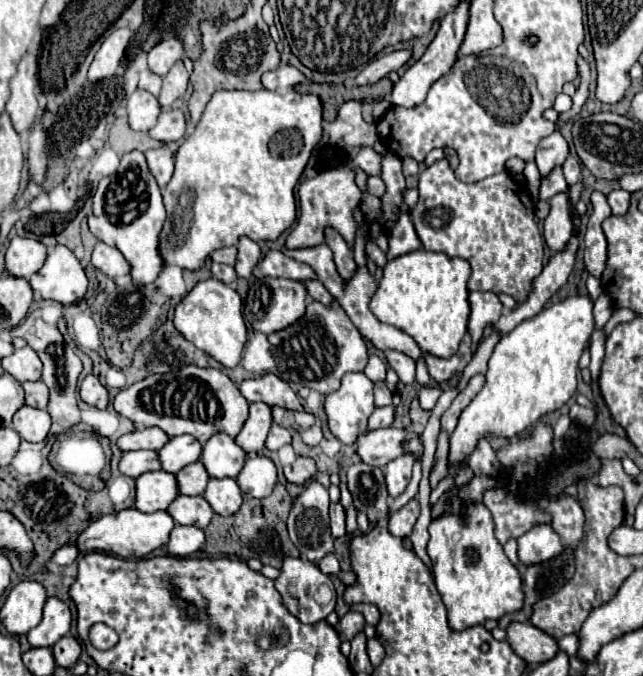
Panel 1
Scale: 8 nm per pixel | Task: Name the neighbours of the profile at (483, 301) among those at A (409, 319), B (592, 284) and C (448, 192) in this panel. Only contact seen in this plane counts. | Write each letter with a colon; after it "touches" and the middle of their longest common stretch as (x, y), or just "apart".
A: touches (470, 310)
B: apart
C: touches (484, 290)

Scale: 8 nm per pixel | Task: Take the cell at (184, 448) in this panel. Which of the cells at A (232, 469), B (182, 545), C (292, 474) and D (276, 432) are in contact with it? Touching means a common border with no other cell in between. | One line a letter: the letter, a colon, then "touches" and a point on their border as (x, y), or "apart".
A: touches (200, 452)
B: apart
C: apart
D: apart

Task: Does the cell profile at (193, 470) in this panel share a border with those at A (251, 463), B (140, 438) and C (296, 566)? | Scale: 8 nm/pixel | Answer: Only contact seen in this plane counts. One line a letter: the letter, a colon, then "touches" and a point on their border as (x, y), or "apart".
A: apart
B: apart
C: apart

